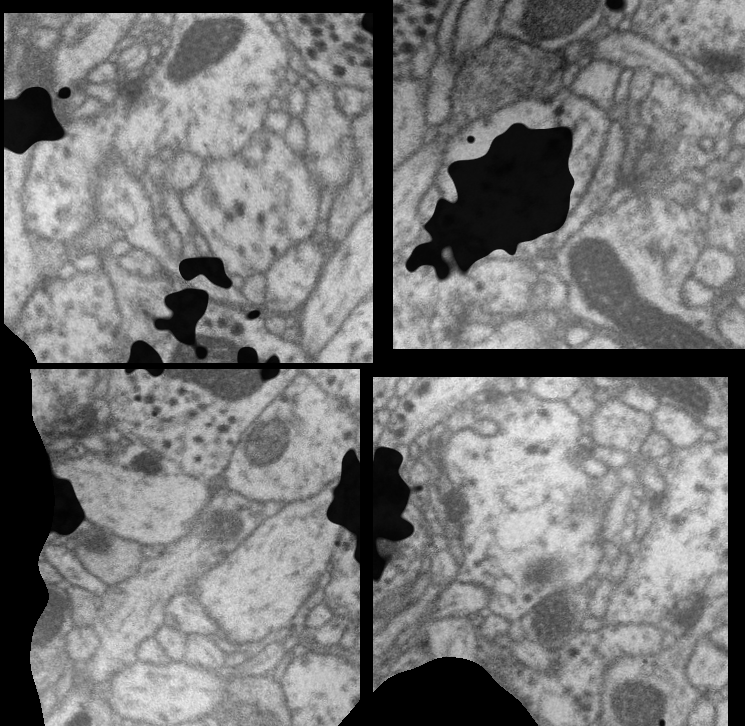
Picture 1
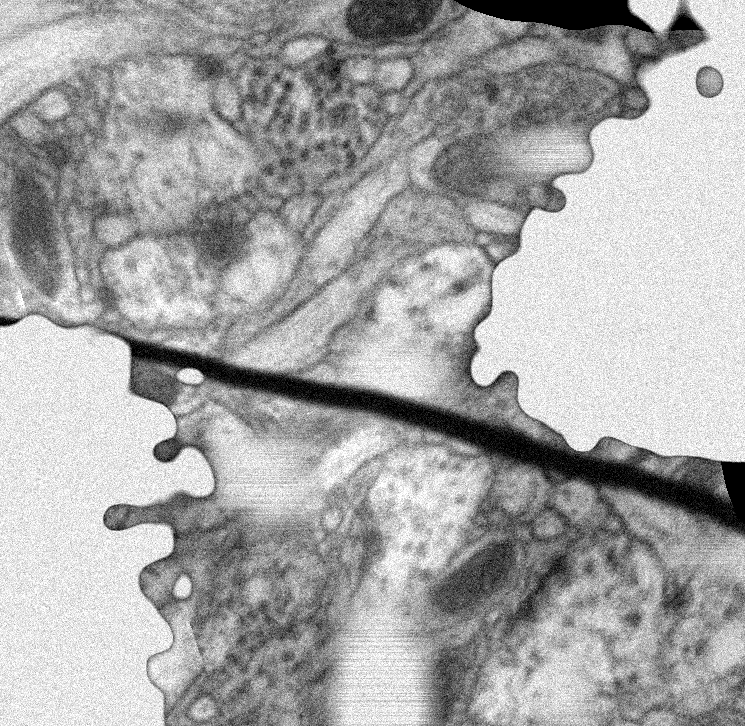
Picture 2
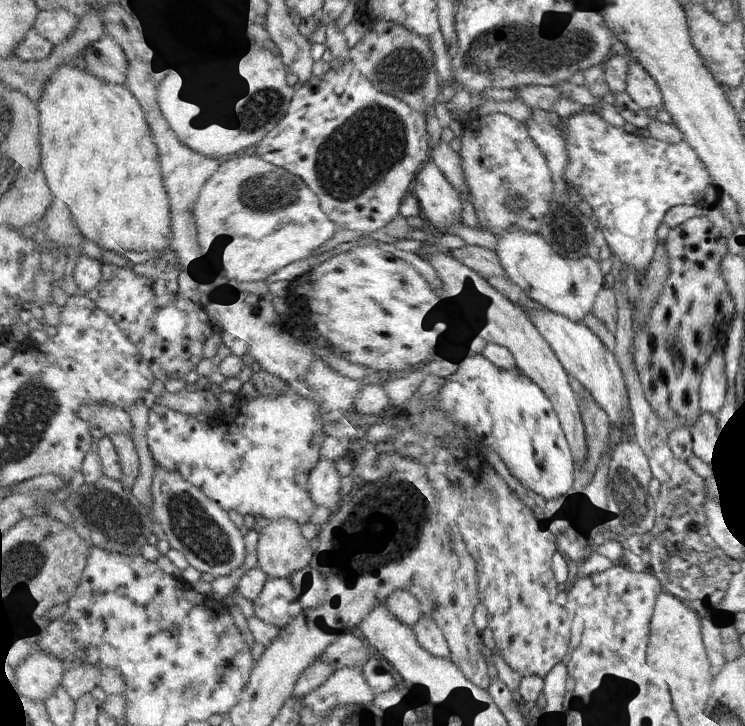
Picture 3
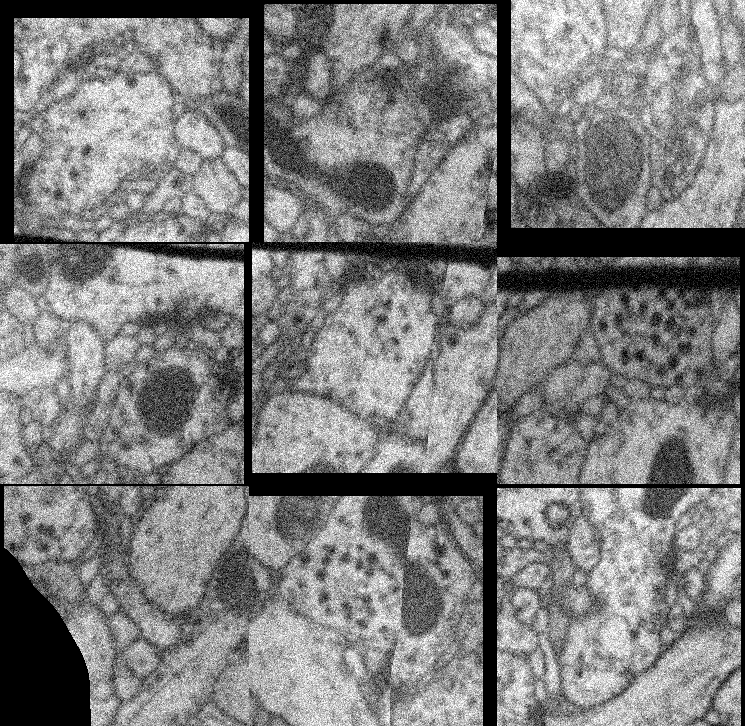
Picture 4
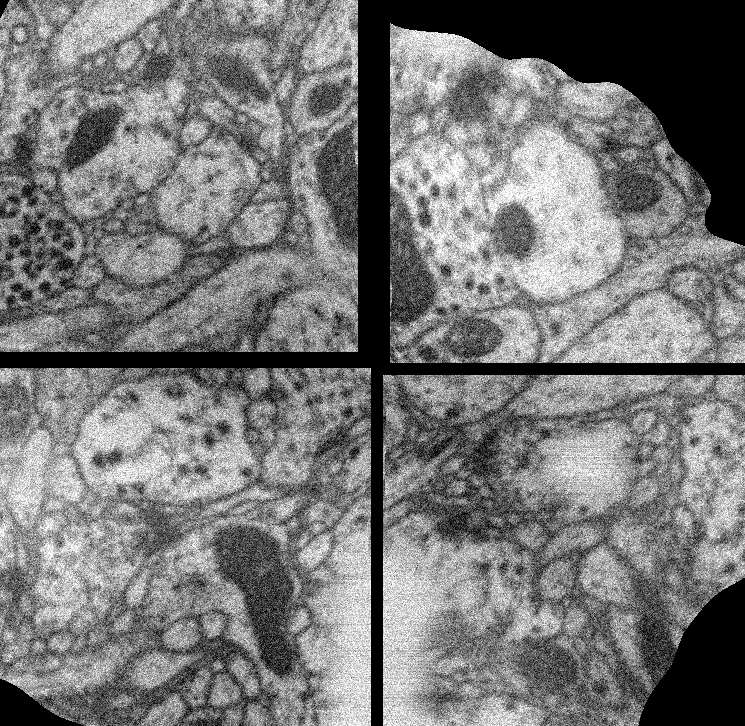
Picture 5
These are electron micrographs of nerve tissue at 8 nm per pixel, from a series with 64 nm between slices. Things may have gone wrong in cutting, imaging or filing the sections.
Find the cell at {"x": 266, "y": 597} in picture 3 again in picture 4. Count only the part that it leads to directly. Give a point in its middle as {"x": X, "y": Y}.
{"x": 195, "y": 130}

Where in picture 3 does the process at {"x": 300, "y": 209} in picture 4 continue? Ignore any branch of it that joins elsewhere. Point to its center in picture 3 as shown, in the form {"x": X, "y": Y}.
{"x": 325, "y": 489}

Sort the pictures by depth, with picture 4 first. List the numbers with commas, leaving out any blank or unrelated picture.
4, 1, 5, 2, 3

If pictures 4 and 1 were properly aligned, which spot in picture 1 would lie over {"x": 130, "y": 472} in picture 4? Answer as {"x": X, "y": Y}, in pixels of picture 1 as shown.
{"x": 338, "y": 598}

